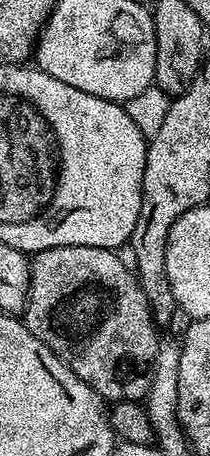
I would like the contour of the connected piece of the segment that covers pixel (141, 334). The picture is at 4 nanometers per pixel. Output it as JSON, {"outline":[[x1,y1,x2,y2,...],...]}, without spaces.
{"outline":[[58,246,57,248,38,251,30,259,31,281,27,287,27,308,21,314,21,321,29,328,29,332,33,332,33,336,37,336,37,340,41,340,41,344,50,348,78,378,85,380,85,384,92,386,102,398,111,404,143,402,146,399,151,387,151,377,155,371,155,358,161,353,158,334,160,331,157,329,155,319,151,317,151,309,145,300,145,292,139,286,139,280,134,269,126,261,123,263,118,258,119,256,114,250,89,248,88,246]]}

